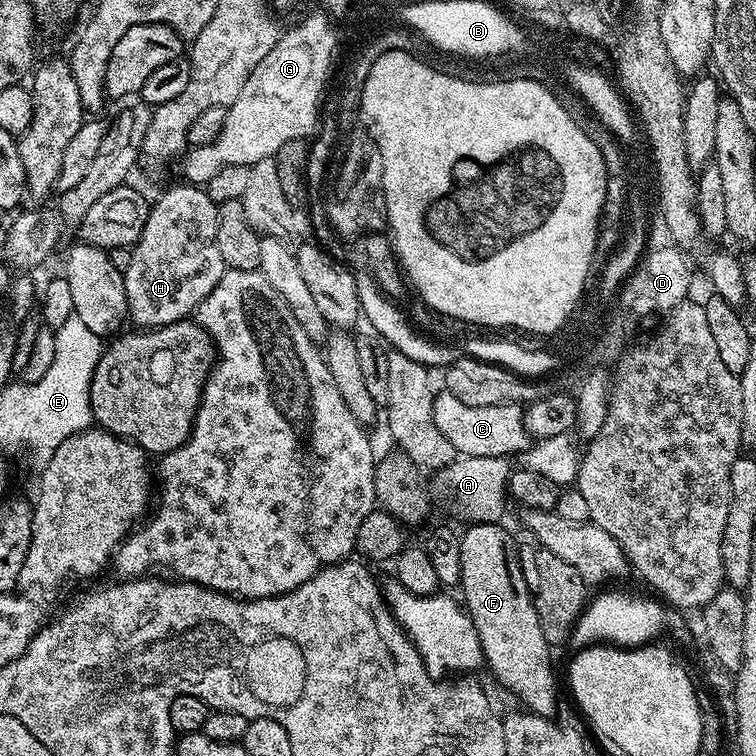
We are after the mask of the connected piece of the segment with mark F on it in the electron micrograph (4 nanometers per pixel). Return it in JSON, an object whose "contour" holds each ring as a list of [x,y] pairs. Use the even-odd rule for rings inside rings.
{"contour":[[[503,523],[468,524],[460,537],[462,546],[462,578],[459,591],[464,591],[463,607],[478,630],[480,645],[484,651],[486,668],[496,675],[496,680],[508,692],[513,692],[521,700],[523,707],[538,716],[555,717],[556,712],[556,672],[552,669],[553,649],[542,634],[540,619],[536,613],[533,589],[526,582],[520,565],[517,541],[512,540]]]}

